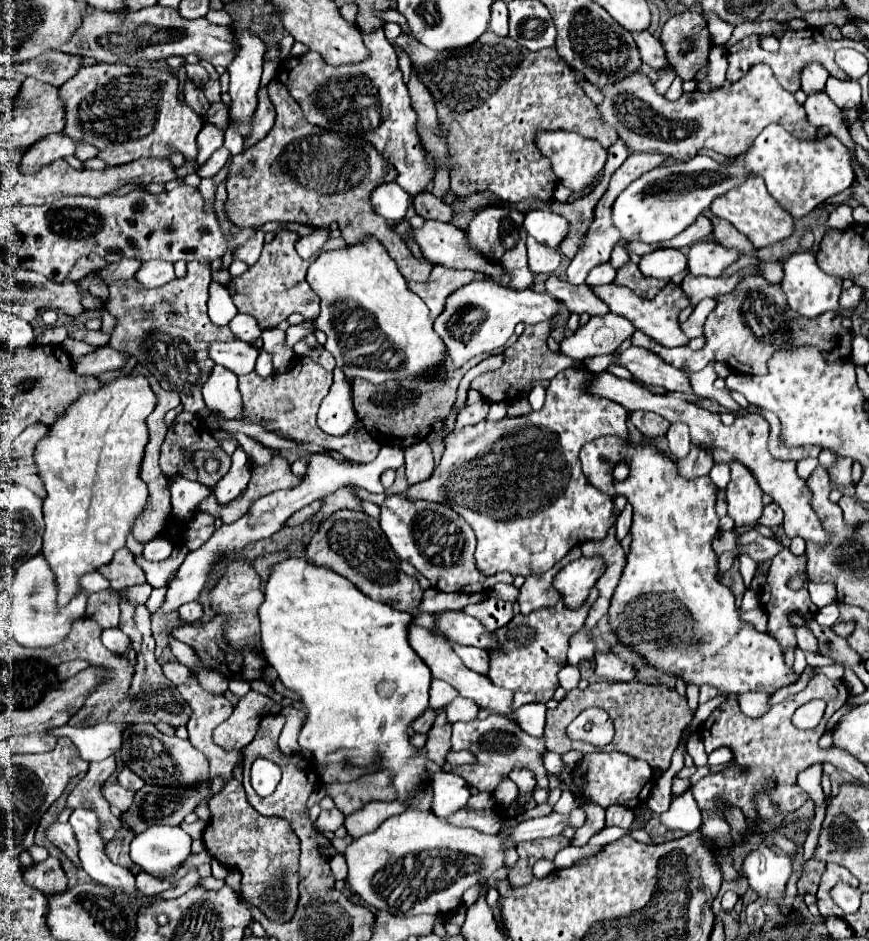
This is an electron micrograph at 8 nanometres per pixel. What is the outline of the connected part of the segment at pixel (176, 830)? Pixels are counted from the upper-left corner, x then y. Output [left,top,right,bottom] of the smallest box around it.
[131,825,191,883]

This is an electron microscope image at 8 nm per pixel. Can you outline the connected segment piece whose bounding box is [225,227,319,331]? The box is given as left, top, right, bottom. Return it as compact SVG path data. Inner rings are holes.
M281 227L275 233L275 239L263 247L259 261L239 277L231 277L225 289L231 293L231 299L239 313L253 315L259 323L259 329L275 327L275 321L285 321L291 313L301 313L305 319L315 319L319 315L319 299L309 287L305 273L311 265L311 259L301 259L295 251L299 233Z

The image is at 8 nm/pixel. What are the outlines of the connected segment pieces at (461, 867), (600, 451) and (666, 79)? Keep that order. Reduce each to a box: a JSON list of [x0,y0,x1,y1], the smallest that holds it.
[[343,809,583,915],[581,437,797,695],[639,63,675,95]]

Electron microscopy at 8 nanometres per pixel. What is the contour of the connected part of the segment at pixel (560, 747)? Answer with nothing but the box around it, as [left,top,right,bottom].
[545,681,693,771]

